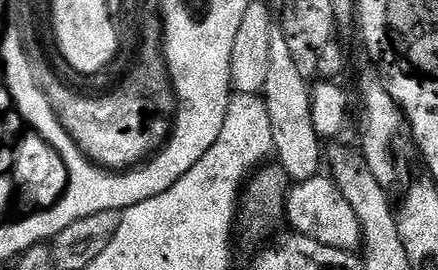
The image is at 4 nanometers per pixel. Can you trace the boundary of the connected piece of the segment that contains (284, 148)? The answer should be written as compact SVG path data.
M274 31L272 34L272 66L268 66L268 82L264 89L264 99L266 109L272 122L272 138L274 139L274 152L276 153L277 163L289 174L291 181L299 182L312 179L319 175L321 166L324 164L324 148L320 145L320 138L312 126L312 110L310 109L311 85L306 85L306 80L302 77L299 61L290 52L288 42L284 39L281 31Z

